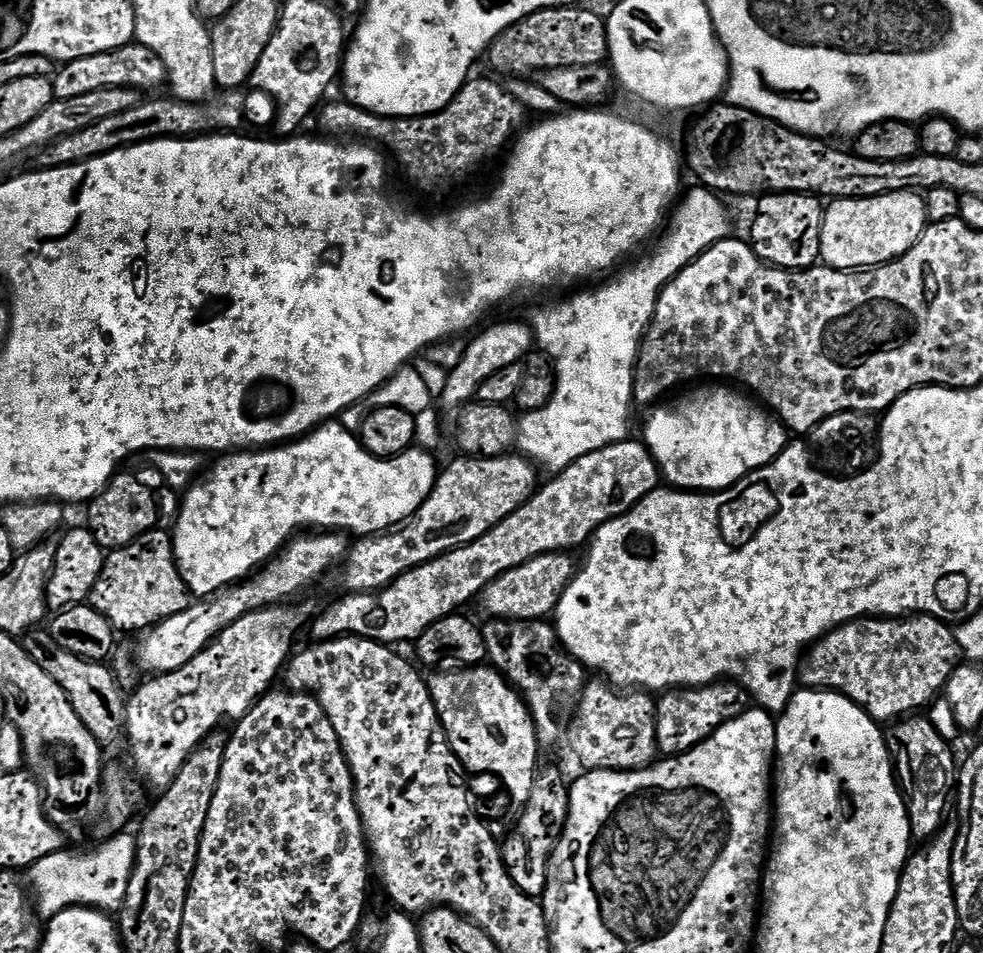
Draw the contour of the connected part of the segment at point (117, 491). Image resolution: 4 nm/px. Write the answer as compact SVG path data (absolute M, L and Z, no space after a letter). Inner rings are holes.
M127 470L113 476L112 481L100 491L96 499L87 505L88 521L86 527L94 534L101 548L111 550L121 548L137 540L142 534L153 531L160 520L171 521L178 511L178 496L175 491L164 490L160 496L160 508L156 505L156 496L148 484L143 484Z

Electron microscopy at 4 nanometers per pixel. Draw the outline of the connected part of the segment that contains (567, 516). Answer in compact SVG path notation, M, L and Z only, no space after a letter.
M629 438L618 444L611 444L594 454L586 454L578 458L564 471L555 473L548 485L541 487L514 514L510 514L498 526L494 526L482 538L461 548L452 548L438 558L425 564L419 564L414 570L399 576L393 584L381 588L379 592L357 592L345 595L341 604L332 604L321 611L310 625L312 640L323 642L338 640L341 636L359 636L362 640L379 640L389 646L400 646L403 640L415 642L420 635L434 622L453 615L463 604L479 597L490 582L497 580L502 574L530 562L547 552L568 552L581 544L587 545L596 531L606 522L626 514L642 498L649 496L653 490L661 487L662 477L656 459L648 453L648 447L639 439Z

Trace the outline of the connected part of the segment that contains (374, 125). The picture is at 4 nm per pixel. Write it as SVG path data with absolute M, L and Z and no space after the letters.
M469 79L464 89L443 110L429 116L375 116L357 104L341 102L325 103L319 109L318 117L329 137L371 141L386 150L393 161L396 159L401 170L418 187L436 188L447 180L460 180L470 175L479 164L494 159L500 151L503 153L525 127L524 108L518 97L511 96L502 85L492 80L476 79Z

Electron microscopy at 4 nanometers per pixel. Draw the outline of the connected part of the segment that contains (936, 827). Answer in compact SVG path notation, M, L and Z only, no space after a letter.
M913 714L907 718L901 718L891 725L892 733L887 733L888 752L892 755L892 763L896 779L904 793L908 806L908 821L912 831L913 841L927 842L940 833L948 816L948 799L953 799L954 789L958 784L958 760L952 757L953 745L942 738L928 718L920 714Z

